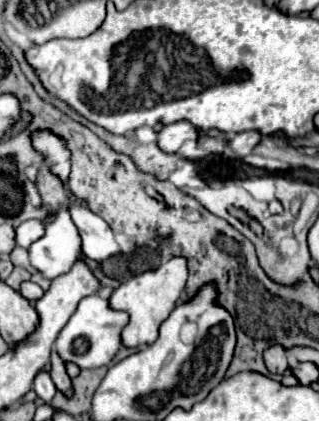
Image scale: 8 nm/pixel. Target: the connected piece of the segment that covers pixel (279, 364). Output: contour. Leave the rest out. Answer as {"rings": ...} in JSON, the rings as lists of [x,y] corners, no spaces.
{"rings":[[[269,347],[269,349],[265,349],[263,359],[265,359],[265,367],[271,373],[283,373],[287,369],[287,355],[285,355],[283,347]]]}

